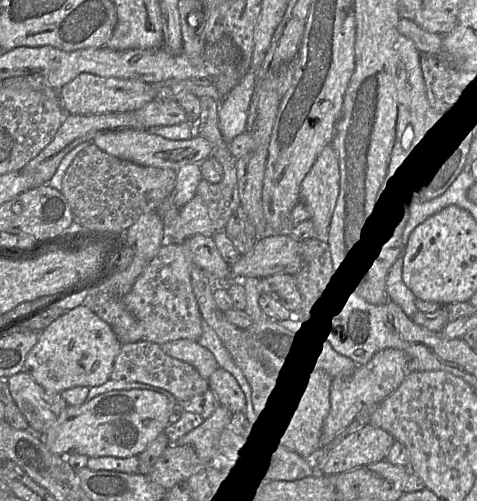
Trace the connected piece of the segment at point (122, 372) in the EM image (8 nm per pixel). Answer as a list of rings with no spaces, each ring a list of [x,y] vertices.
[[[151,341],[122,344],[114,359],[109,378],[115,381],[140,382],[160,387],[183,401],[203,394],[209,388],[208,381],[203,379],[193,366],[165,354],[160,345]]]

